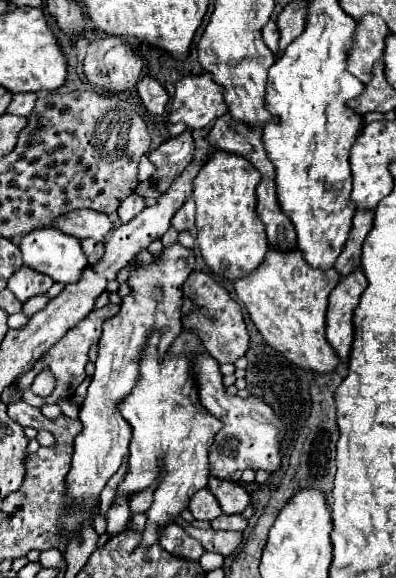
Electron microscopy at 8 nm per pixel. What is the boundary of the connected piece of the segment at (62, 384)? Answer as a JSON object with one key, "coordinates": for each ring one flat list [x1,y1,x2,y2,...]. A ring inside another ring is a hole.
{"coordinates":[[108,303,108,305,102,307,102,309,94,309,84,321,80,321,76,327,72,327,26,375,18,377,16,383,18,383,18,385,22,387,22,391,24,391,24,397,22,397,22,399,24,399,28,405,34,405,34,407,42,407,44,403,58,403,60,399,70,399,70,397,74,395,76,387,78,387,78,385,82,383,82,379,86,377,84,367,86,367,86,363,88,363,88,351,90,351,90,347,92,347,94,343,98,343,98,339,100,339,100,335,102,335,102,325,104,325,104,321,110,319,112,315,116,315,118,309,120,309,120,305,114,305,114,303],[44,369,50,369,50,371,52,371,52,375,54,375,54,379,56,379,56,387,54,387,52,395,48,395,48,397,38,397,38,395,30,393,30,383,32,383,34,377,36,377,40,371,44,371]]}

